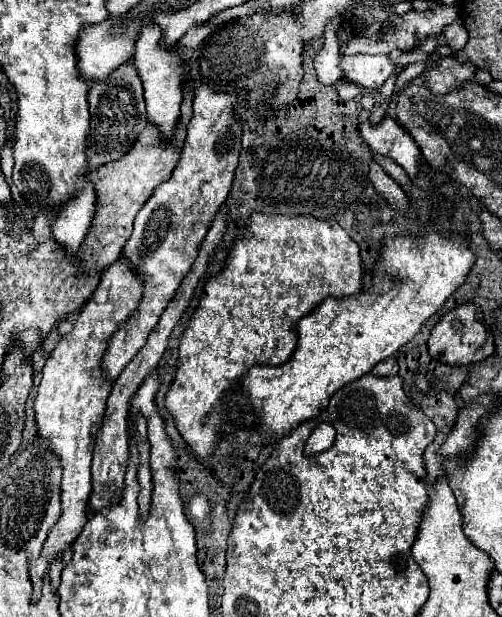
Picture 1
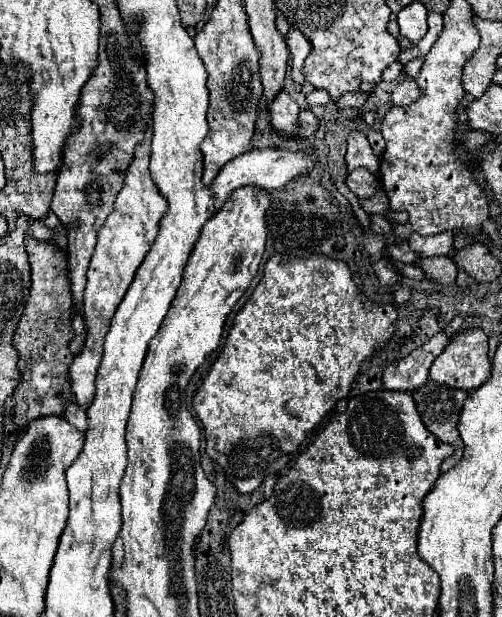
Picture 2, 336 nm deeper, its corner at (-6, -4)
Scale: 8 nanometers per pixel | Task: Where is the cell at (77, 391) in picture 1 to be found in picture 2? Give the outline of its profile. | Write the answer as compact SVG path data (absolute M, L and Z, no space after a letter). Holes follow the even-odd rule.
M148 127L144 133L142 143L136 145L134 149L134 159L126 171L126 181L120 193L116 195L116 205L110 217L106 219L104 227L98 231L98 243L88 267L88 285L84 291L84 319L88 327L88 337L82 353L74 359L70 367L70 377L72 377L72 393L76 395L76 401L80 407L88 407L94 399L94 381L96 381L96 371L102 359L102 345L104 337L108 333L110 319L120 305L126 289L130 287L130 281L134 281L134 273L138 265L142 263L142 257L150 251L150 245L154 243L154 237L158 235L158 225L162 215L168 209L166 199L154 185L150 177L150 139L152 139L152 129Z

